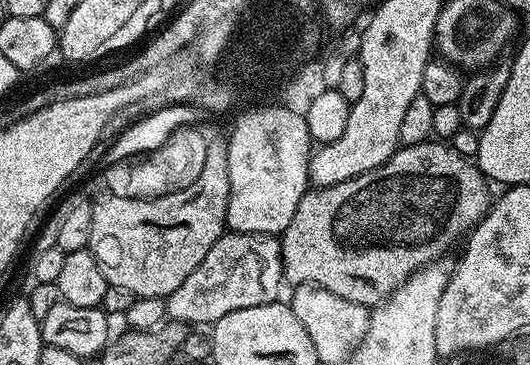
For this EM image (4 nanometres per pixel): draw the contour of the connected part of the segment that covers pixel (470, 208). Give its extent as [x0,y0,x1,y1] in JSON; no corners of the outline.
[281,141,491,305]

